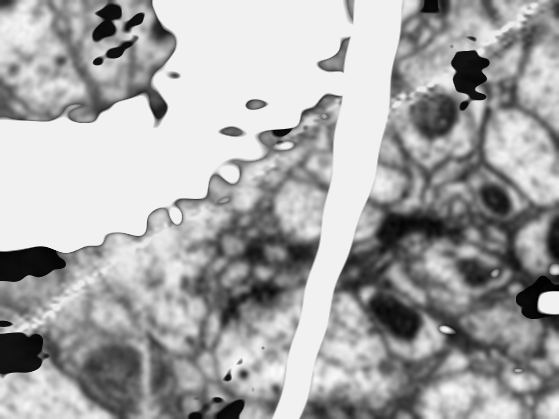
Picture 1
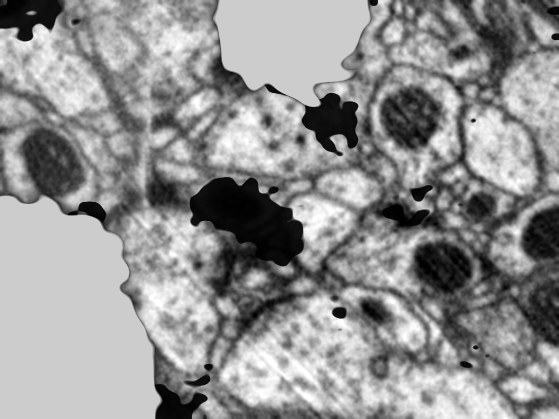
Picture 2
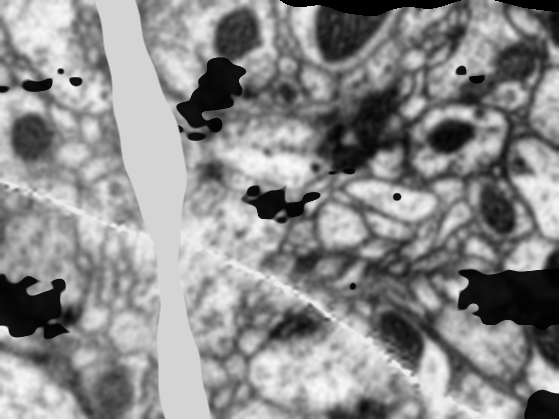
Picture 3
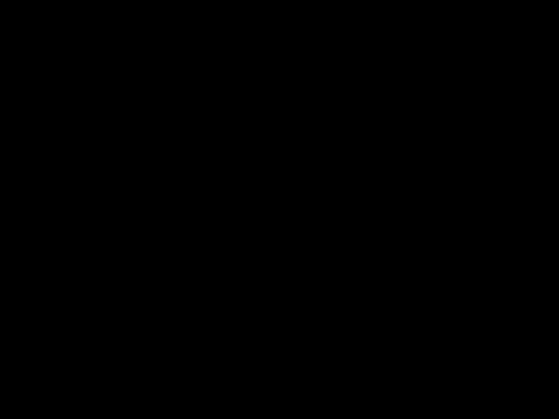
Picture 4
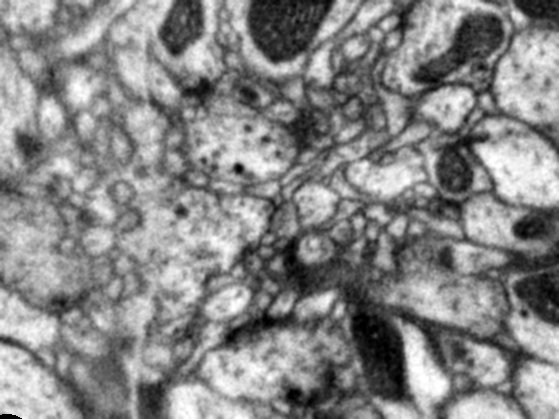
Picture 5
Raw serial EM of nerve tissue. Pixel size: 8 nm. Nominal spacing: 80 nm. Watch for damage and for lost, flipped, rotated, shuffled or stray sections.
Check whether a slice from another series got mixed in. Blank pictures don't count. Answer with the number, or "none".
none

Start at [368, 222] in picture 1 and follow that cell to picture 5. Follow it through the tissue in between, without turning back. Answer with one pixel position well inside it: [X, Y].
[318, 204]

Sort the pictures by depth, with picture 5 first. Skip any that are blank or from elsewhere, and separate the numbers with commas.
5, 3, 1, 2

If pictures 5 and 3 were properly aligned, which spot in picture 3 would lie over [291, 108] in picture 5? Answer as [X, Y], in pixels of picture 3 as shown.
[327, 118]

